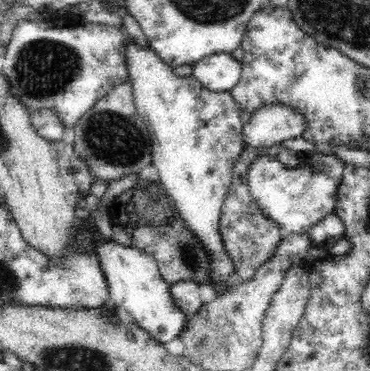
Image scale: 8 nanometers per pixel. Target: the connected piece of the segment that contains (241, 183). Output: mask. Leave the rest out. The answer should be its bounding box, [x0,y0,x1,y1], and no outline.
[220,144,298,281]

